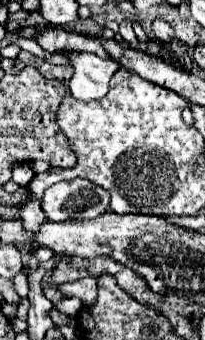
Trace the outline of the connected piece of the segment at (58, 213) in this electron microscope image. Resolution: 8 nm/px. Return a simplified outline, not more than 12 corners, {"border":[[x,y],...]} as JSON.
{"border":[[88,179],[44,191],[46,221],[94,219],[110,193]]}

